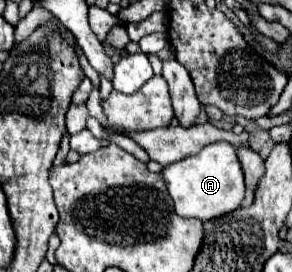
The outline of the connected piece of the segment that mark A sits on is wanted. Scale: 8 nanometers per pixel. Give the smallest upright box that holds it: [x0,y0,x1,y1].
[162,142,244,220]

